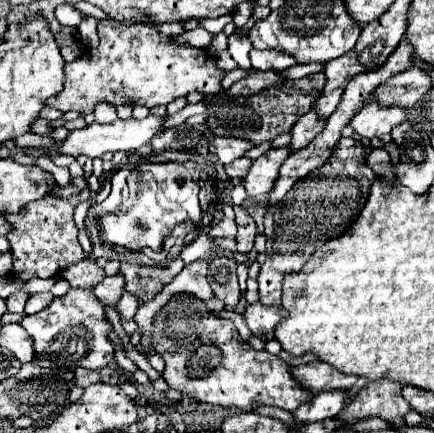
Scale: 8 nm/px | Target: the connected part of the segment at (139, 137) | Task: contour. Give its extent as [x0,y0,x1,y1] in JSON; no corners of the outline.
[59,114,165,158]

